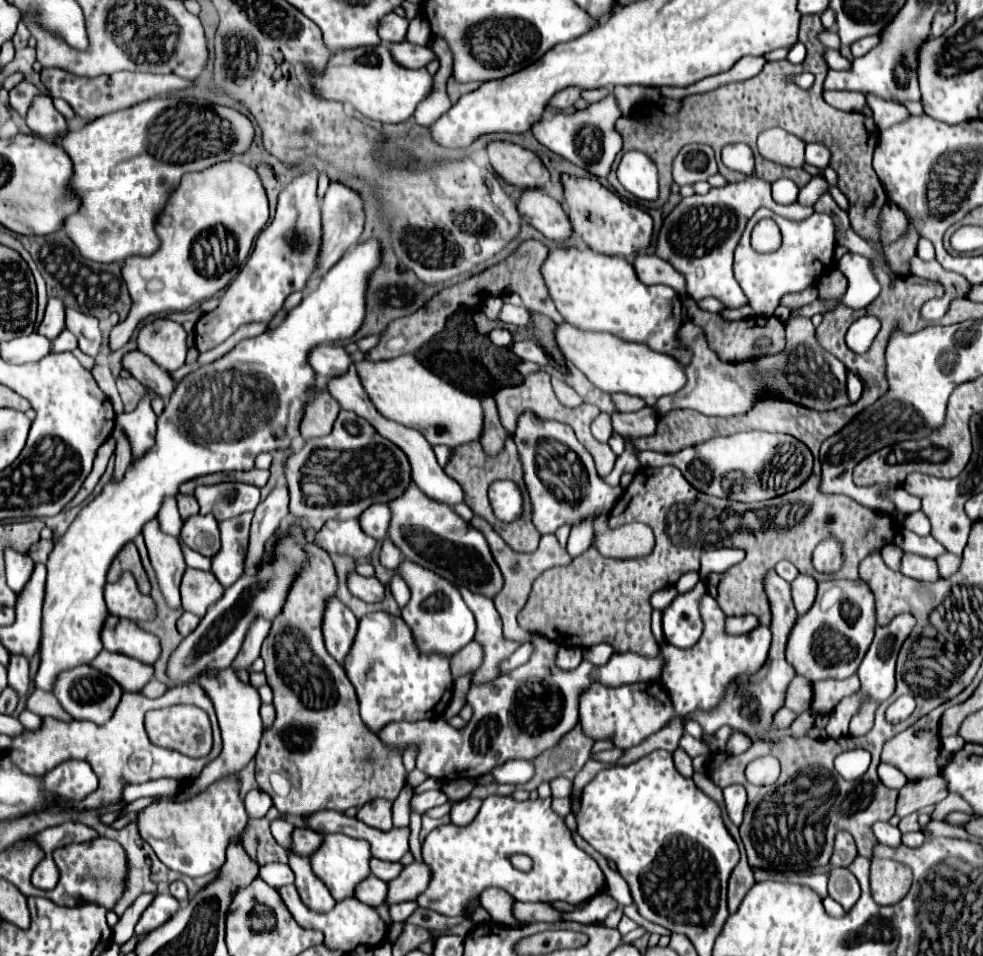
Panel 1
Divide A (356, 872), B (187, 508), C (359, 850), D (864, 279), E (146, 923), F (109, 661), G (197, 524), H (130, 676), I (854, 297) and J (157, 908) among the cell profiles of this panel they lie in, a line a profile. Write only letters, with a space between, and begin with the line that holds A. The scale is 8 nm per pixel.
A C
B
D I
E J
F H
G

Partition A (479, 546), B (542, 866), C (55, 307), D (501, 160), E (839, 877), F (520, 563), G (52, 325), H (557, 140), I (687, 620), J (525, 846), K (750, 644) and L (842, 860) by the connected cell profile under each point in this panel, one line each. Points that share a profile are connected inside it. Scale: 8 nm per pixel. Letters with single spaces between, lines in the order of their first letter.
A
B J
C G
D
E
F
H
I
K
L

